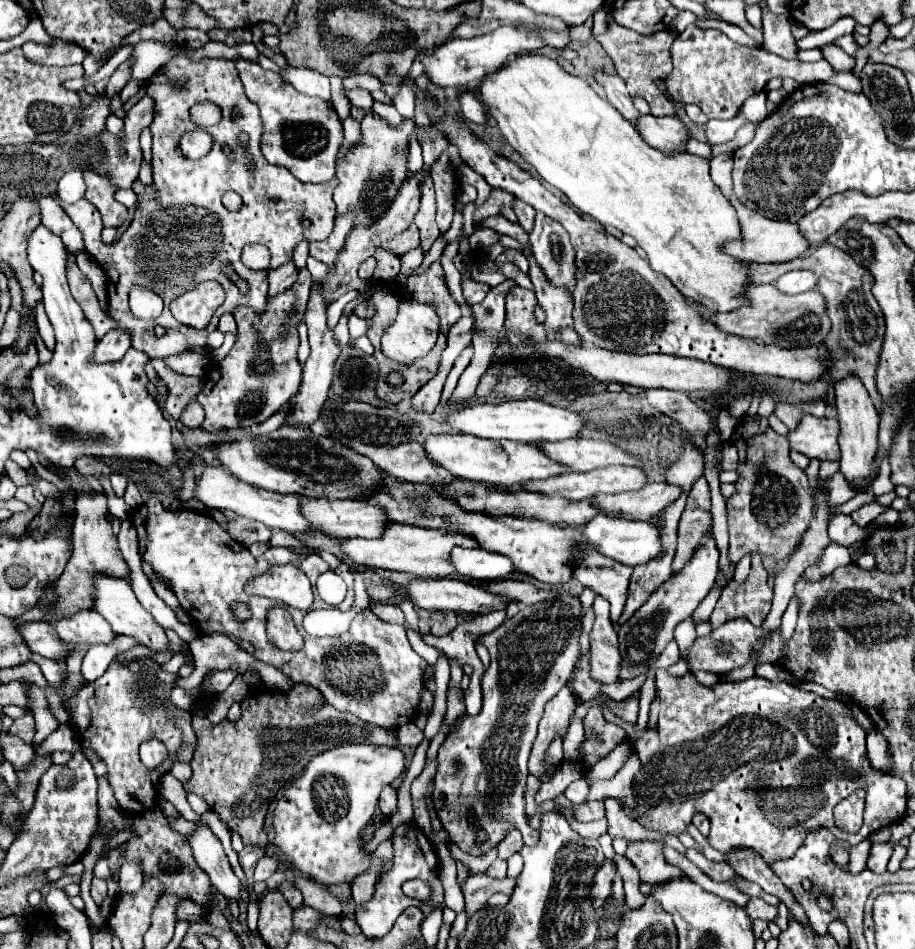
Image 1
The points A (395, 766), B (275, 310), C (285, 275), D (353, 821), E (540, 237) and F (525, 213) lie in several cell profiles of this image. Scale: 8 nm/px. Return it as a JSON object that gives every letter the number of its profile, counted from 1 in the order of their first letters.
{"A":1,"B":2,"C":3,"D":1,"E":4,"F":5}

